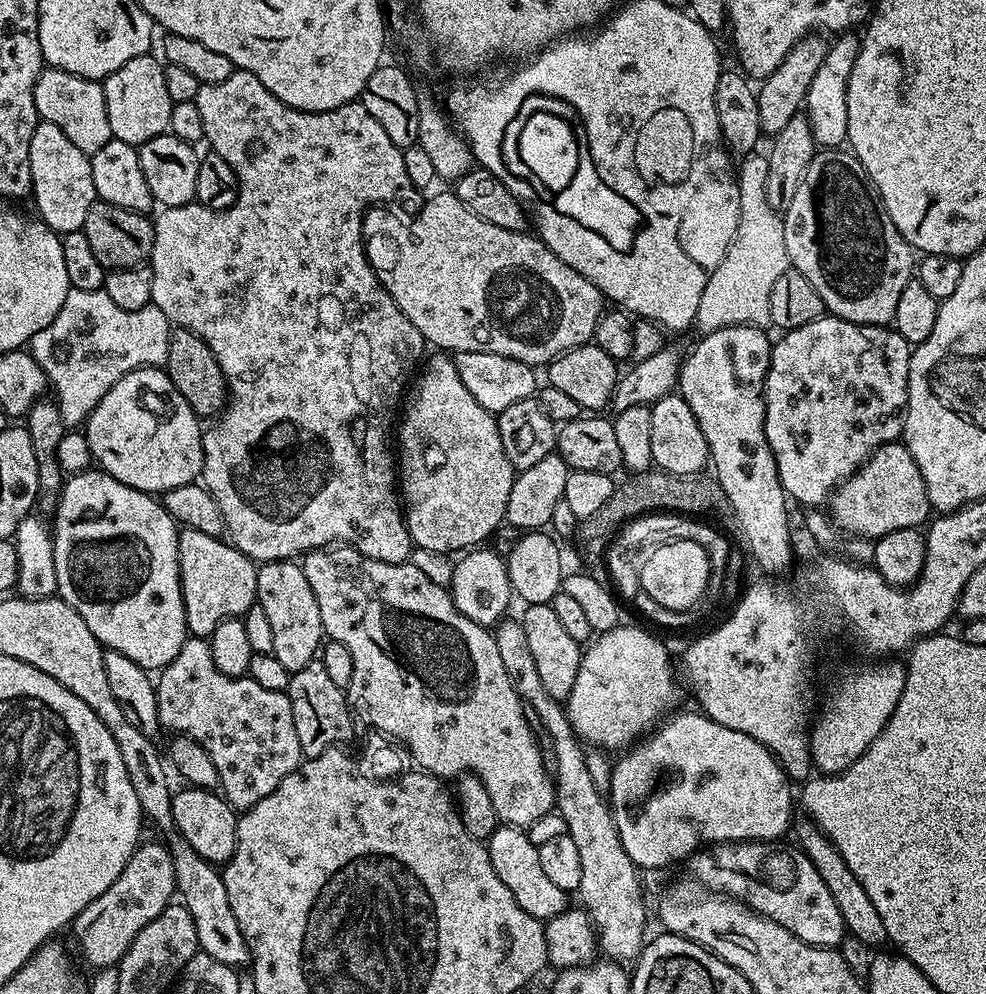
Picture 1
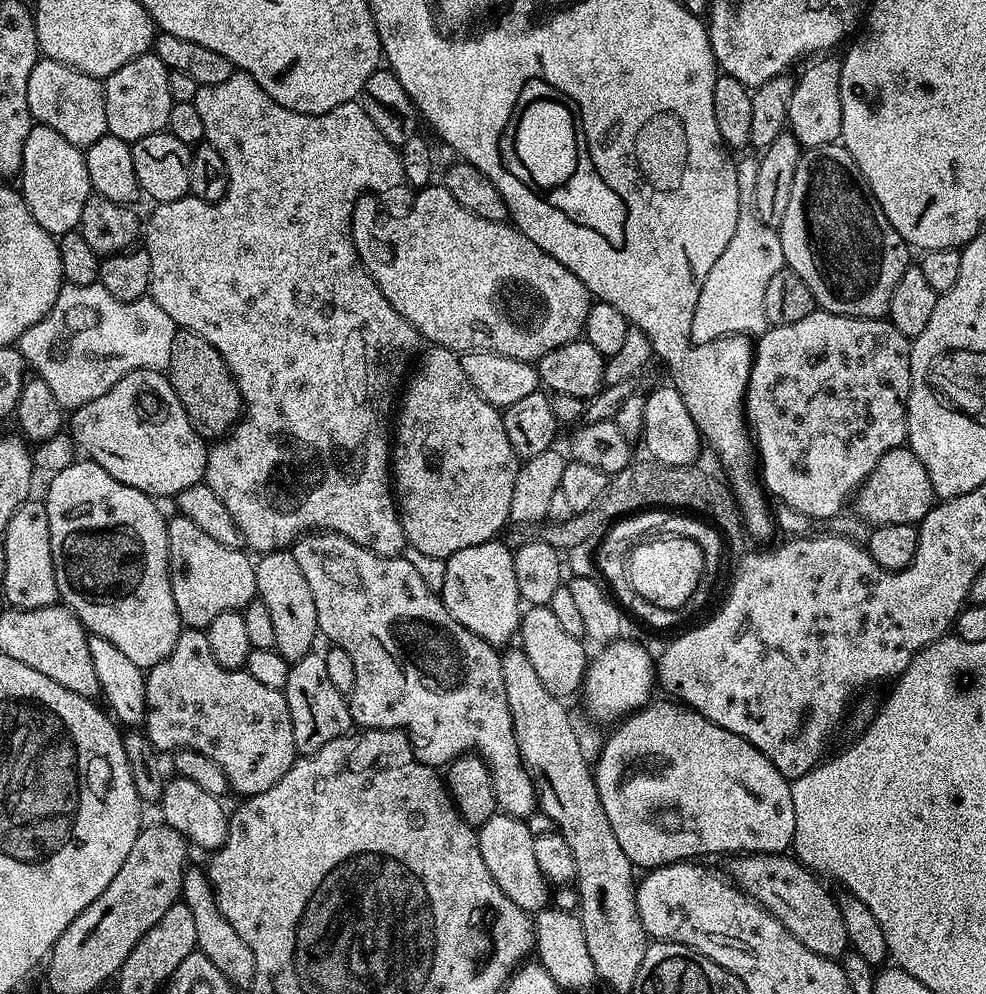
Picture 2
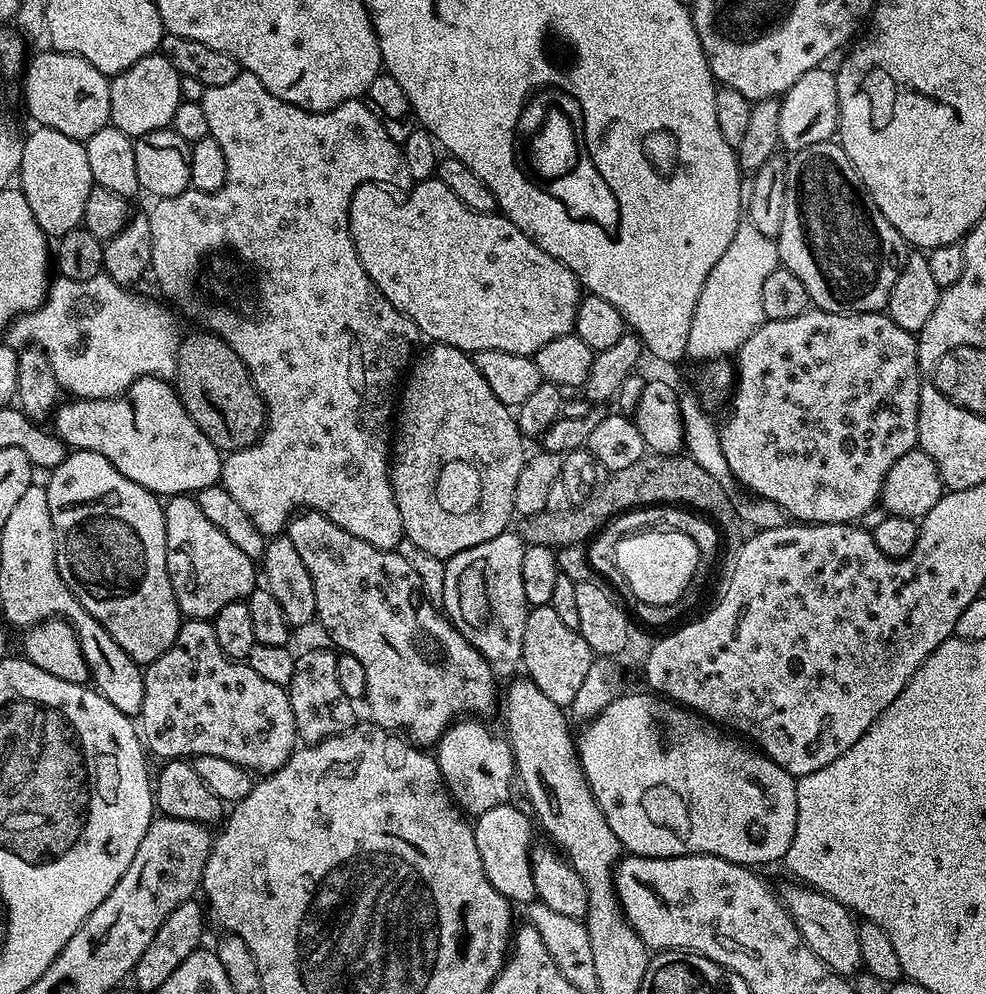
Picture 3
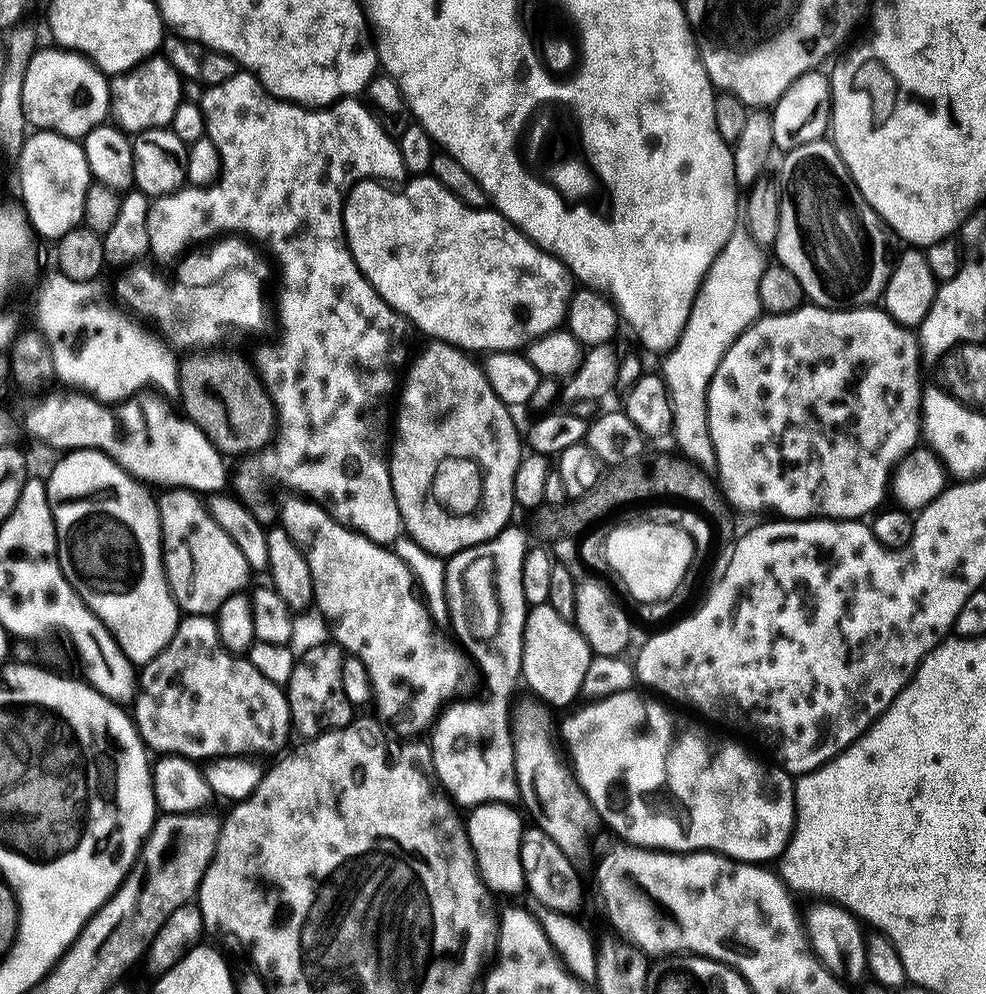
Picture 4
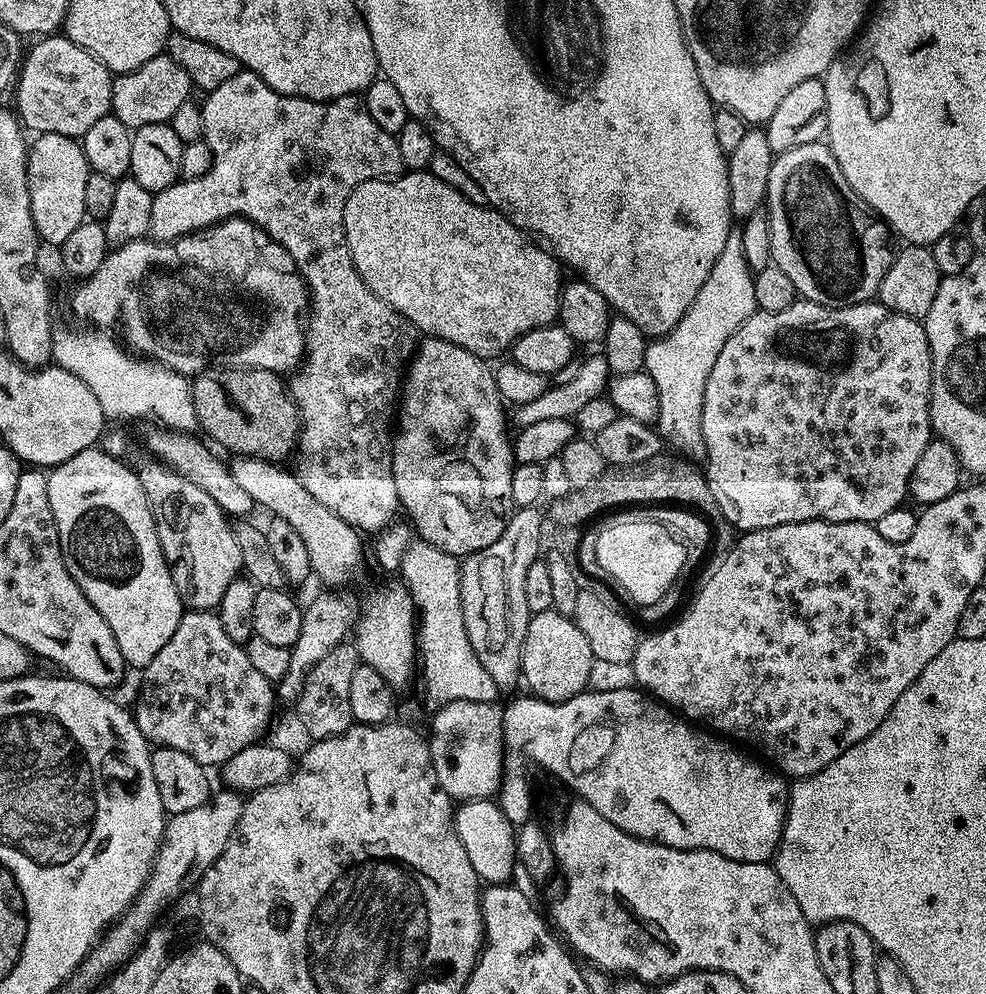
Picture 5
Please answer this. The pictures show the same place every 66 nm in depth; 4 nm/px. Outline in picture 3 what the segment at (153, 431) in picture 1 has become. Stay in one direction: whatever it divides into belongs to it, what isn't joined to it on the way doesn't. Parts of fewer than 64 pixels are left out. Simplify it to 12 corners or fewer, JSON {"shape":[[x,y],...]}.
{"shape":[[167,379],[55,409],[69,449],[160,498],[220,478]]}

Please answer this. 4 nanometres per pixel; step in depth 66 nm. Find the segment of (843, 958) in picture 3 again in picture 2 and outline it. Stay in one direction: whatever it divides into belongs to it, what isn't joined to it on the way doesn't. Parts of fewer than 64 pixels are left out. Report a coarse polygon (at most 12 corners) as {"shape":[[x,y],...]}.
{"shape":[[779,852],[735,857],[730,876],[814,954],[849,951],[817,873]]}

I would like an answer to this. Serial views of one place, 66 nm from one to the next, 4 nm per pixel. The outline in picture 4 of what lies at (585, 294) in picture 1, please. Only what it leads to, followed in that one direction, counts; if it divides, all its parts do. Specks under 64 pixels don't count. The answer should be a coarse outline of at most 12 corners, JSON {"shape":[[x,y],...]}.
{"shape":[[432,174],[358,180],[344,237],[413,329],[469,354],[565,323],[574,280]]}

